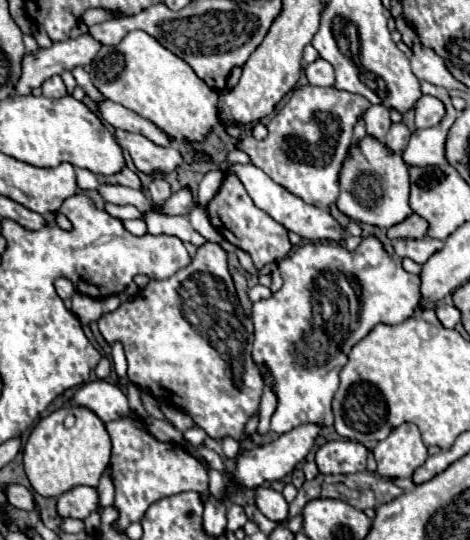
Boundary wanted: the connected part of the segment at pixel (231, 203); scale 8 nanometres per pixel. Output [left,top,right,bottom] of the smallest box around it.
[207,174,291,270]

